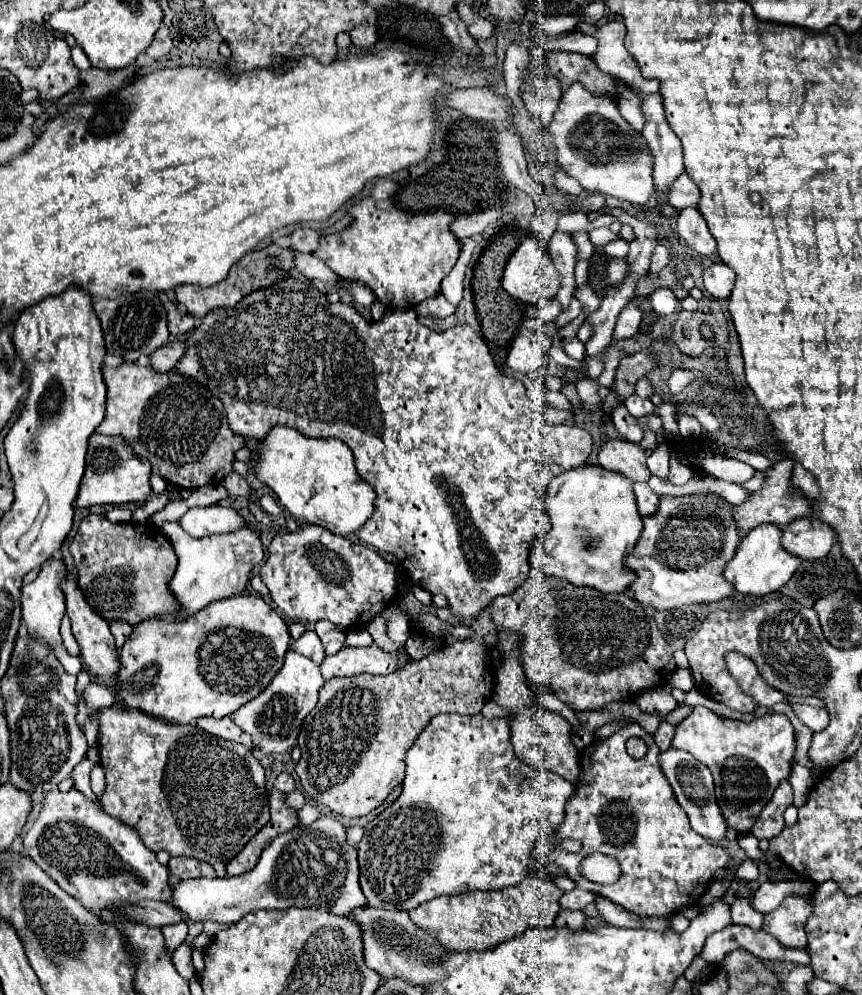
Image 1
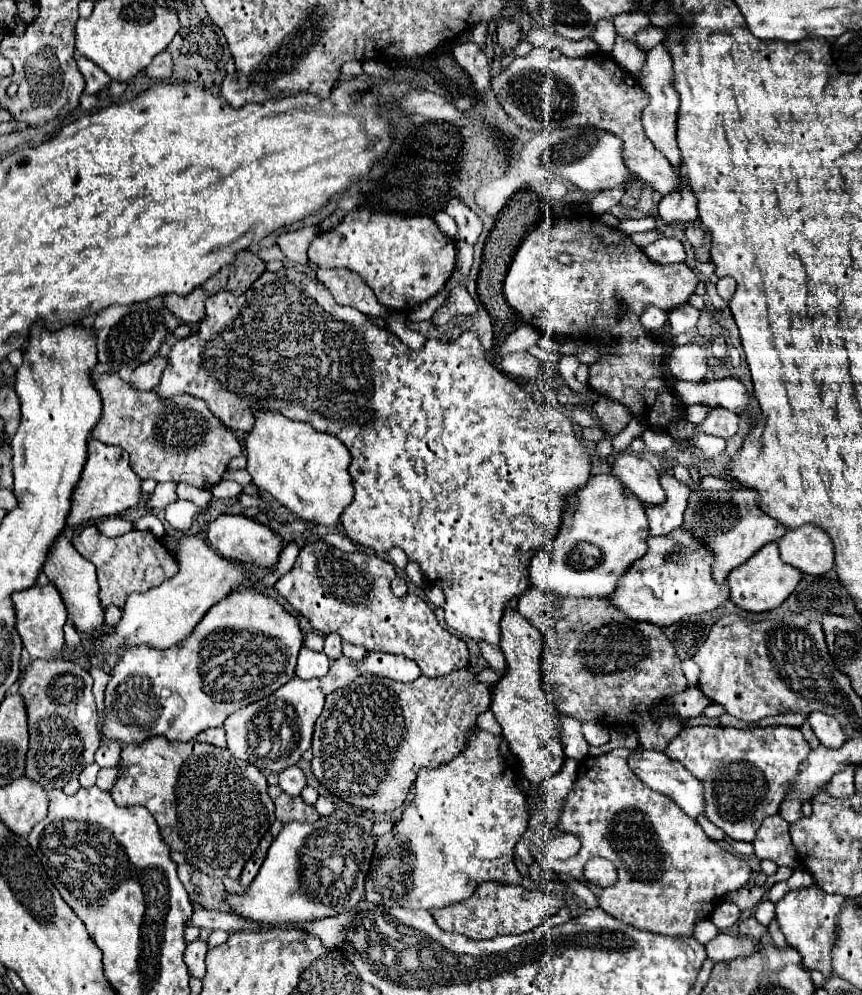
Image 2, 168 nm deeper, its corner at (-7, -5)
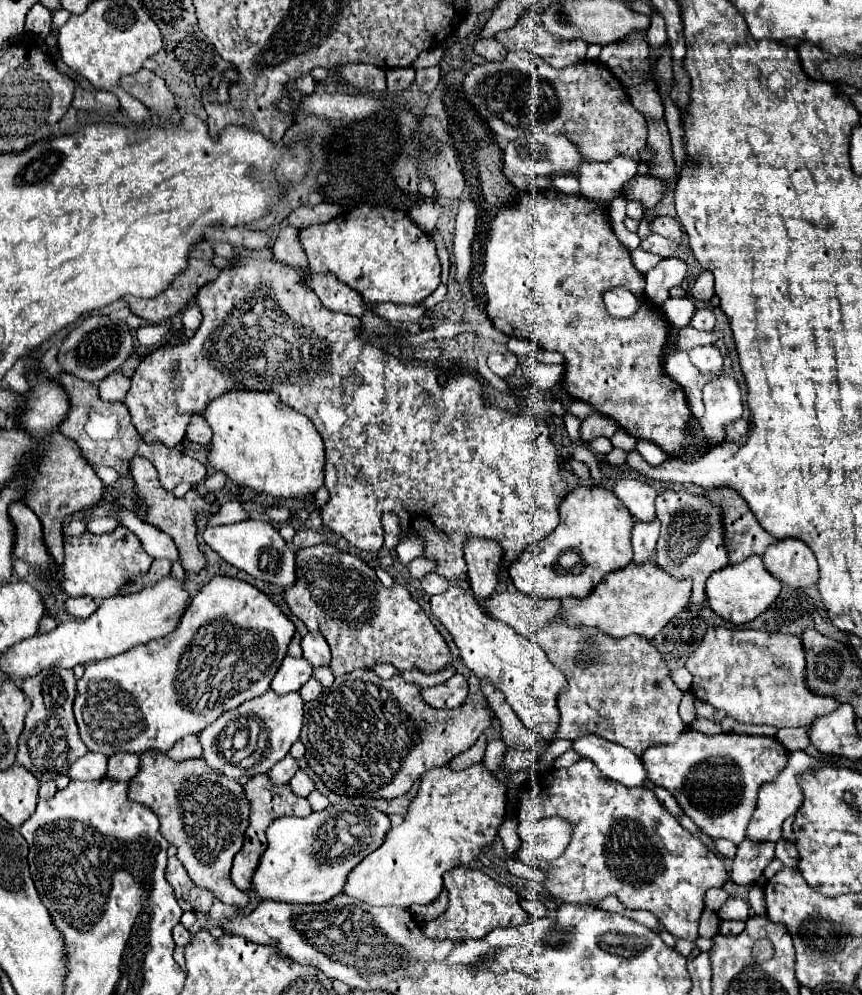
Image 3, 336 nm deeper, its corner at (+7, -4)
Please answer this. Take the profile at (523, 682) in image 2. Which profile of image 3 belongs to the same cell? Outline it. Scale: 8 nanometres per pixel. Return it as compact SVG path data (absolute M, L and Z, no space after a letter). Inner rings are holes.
M465 539L465 563L477 603L485 605L485 597L489 597L499 583L497 573L503 565L503 549L493 539Z

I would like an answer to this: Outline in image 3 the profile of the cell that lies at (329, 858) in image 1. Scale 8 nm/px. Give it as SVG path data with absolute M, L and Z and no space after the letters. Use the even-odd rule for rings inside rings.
M337 803L329 805L327 809L319 813L311 813L309 817L281 817L275 819L267 829L267 841L269 847L261 857L261 863L253 875L253 895L259 895L261 899L273 899L273 901L285 901L285 903L323 903L331 897L343 893L343 885L347 875L353 871L353 867L365 859L369 853L379 849L385 841L385 833L391 827L391 819L387 813L373 809L373 807L361 807L353 803Z

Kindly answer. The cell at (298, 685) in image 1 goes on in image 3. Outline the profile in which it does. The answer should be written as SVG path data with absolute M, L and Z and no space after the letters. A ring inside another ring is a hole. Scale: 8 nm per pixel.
M267 691L265 695L223 713L215 723L199 733L203 759L211 769L235 781L267 773L277 761L281 761L289 753L291 745L299 739L301 721L303 701L299 693L277 695L273 691ZM241 733L243 739L237 739L237 735Z

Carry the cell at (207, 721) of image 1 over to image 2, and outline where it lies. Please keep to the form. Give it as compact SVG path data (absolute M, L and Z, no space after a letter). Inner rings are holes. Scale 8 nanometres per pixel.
M223 728L203 730L201 734L197 734L195 740L197 742L207 742L207 744L213 744L213 746L219 746L219 748L225 748L227 746L227 736L225 736L225 730Z

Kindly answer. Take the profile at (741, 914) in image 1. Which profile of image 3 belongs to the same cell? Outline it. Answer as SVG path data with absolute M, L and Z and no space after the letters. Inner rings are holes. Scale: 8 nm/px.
M723 921L719 927L721 935L739 935L745 929L745 921Z

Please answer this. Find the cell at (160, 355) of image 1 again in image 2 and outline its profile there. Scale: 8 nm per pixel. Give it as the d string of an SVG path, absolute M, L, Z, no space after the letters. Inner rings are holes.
M153 356L131 374L131 384L139 390L153 390L159 386L159 378L167 368L167 356Z

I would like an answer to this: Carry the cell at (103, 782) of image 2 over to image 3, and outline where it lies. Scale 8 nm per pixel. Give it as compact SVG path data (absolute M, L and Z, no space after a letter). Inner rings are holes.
M119 753L109 757L109 767L107 767L107 779L125 779L129 781L139 773L139 755L127 755Z

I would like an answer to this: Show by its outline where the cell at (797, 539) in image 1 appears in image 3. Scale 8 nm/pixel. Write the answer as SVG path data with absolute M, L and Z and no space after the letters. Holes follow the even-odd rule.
M781 539L763 555L765 569L781 583L797 589L815 585L819 579L813 551L799 539Z

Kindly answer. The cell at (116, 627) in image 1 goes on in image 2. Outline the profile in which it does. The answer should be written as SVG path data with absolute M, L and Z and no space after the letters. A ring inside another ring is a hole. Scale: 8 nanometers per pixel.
M109 606L109 608L105 610L105 626L107 626L107 630L113 630L115 624L119 624L119 618L121 618L121 616L123 616L123 614L121 614L119 608Z

